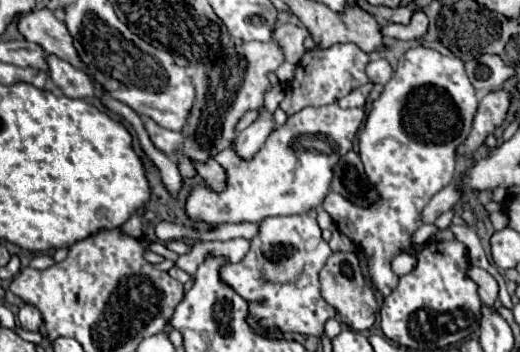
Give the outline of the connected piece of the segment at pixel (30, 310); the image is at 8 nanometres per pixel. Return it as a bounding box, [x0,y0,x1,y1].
[17,303,43,331]

